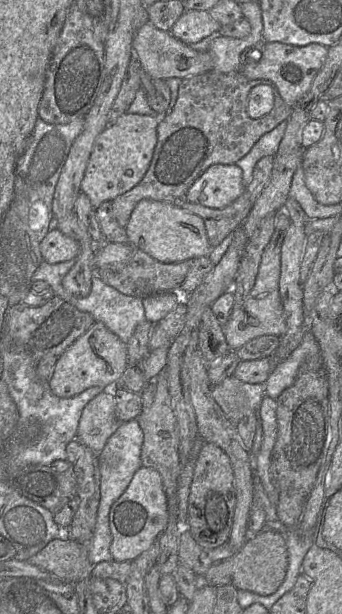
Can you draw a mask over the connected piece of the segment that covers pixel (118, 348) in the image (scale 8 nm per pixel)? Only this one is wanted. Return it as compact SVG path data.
M96 321L57 358L53 376L49 381L50 389L60 398L74 397L95 386L111 389L125 372L127 361L127 344L102 322Z

